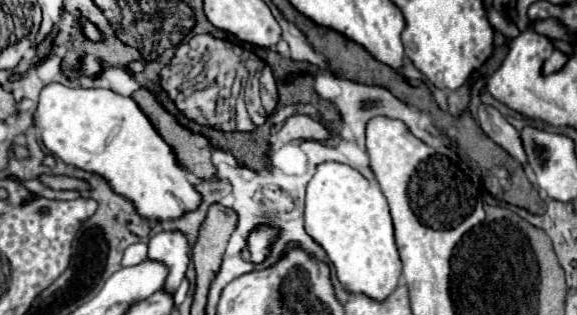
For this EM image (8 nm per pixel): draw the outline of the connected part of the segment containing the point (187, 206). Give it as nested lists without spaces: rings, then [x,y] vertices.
[[[49,84],[41,90],[33,126],[41,130],[41,140],[49,152],[59,156],[65,164],[77,166],[87,172],[97,172],[111,182],[117,194],[127,196],[137,212],[149,220],[173,220],[199,206],[201,194],[187,180],[187,172],[175,162],[175,152],[157,134],[149,118],[141,112],[133,98],[121,96],[105,88],[67,88],[63,84]]]

